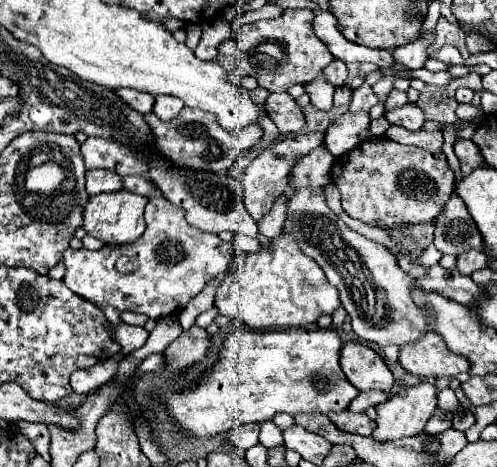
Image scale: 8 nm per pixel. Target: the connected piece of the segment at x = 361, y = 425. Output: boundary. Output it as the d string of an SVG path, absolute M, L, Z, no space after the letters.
M341 411L341 413L329 413L329 419L333 421L333 425L337 425L341 431L347 433L357 433L363 437L371 437L373 433L373 423L365 413Z

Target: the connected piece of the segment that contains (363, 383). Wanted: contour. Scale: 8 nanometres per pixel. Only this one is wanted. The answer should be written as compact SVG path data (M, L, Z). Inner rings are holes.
M345 343L341 349L341 369L345 371L347 381L359 389L379 389L389 391L393 385L393 375L387 369L385 361L367 345Z

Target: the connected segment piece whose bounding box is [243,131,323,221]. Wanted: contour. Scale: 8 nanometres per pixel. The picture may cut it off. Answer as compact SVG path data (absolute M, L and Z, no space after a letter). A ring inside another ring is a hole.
M305 133L305 135L295 135L295 137L287 137L279 143L275 143L275 147L265 149L247 169L245 177L243 177L243 201L245 207L249 211L249 215L259 221L265 213L269 213L269 209L273 207L273 201L277 195L281 195L289 183L289 171L291 165L295 163L295 159L307 155L311 149L323 145L323 133Z

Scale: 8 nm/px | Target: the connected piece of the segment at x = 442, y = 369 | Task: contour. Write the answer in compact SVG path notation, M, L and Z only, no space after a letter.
M429 331L423 335L419 343L411 347L401 347L399 363L405 371L419 377L443 377L443 375L459 375L469 371L469 361L457 353L453 353L443 337Z

